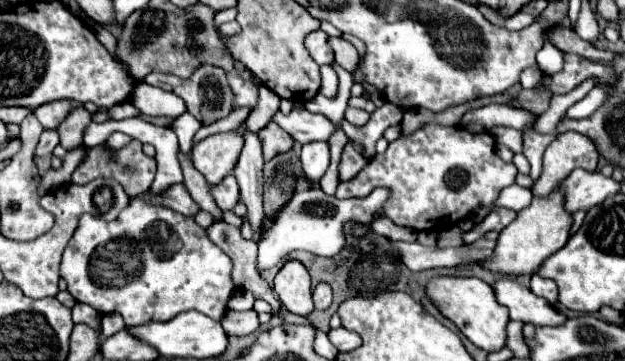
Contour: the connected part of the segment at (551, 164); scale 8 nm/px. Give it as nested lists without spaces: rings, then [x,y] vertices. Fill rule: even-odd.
[[[567,131],[559,135],[543,155],[543,173],[535,183],[533,195],[547,195],[551,193],[563,177],[567,177],[573,169],[581,167],[587,171],[595,171],[599,161],[599,153],[595,149],[595,143],[579,135],[575,131]]]

